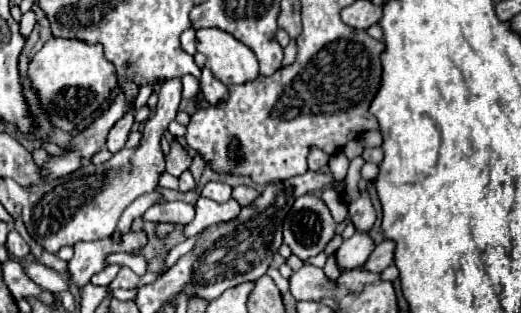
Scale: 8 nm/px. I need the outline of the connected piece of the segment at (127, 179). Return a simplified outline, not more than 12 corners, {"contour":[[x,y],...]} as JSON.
{"contour":[[181,80],[159,90],[139,146],[31,188],[23,222],[51,254],[109,238],[155,190]]}

